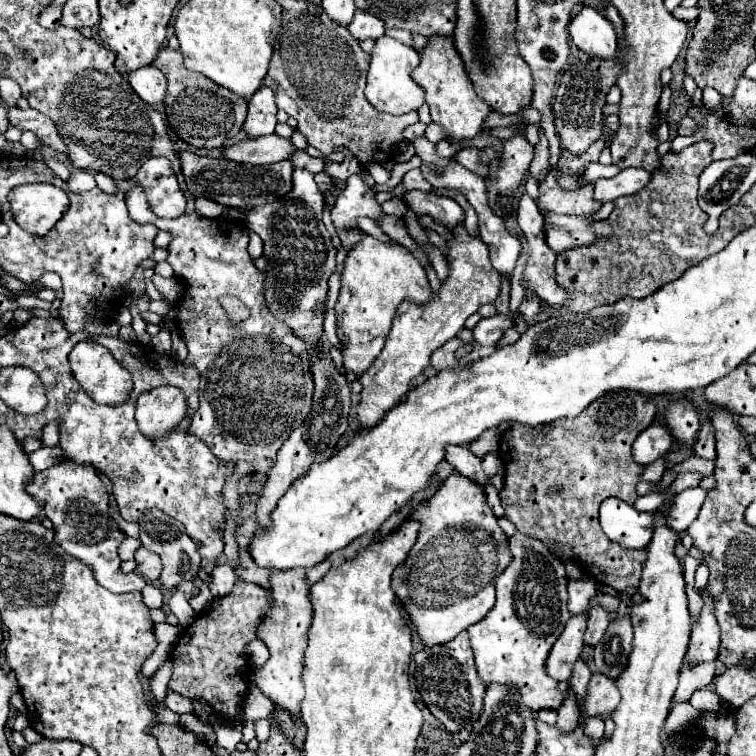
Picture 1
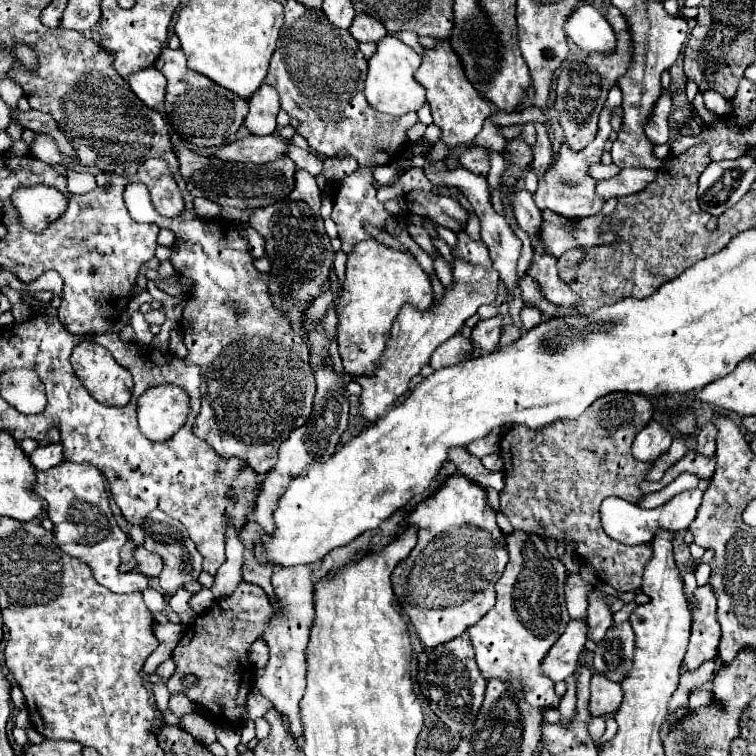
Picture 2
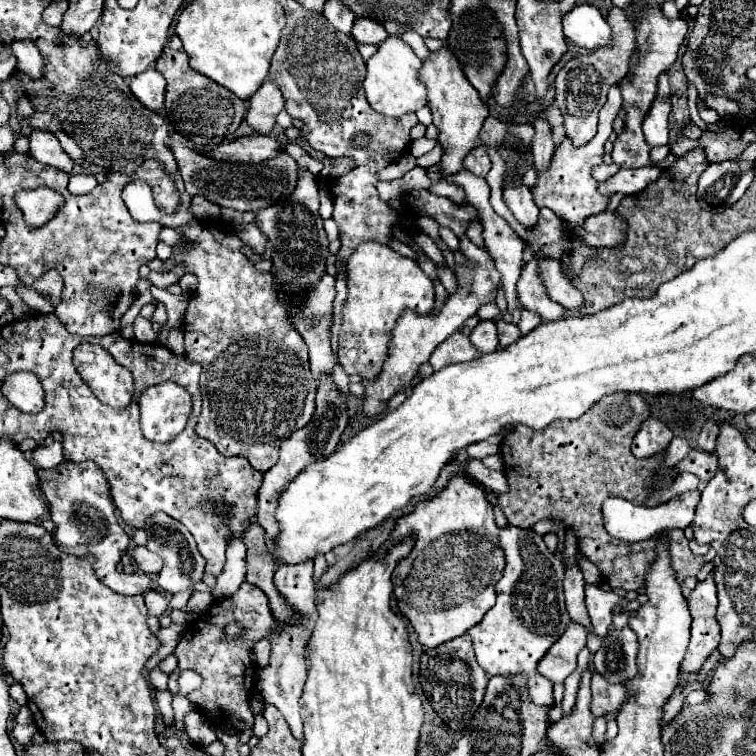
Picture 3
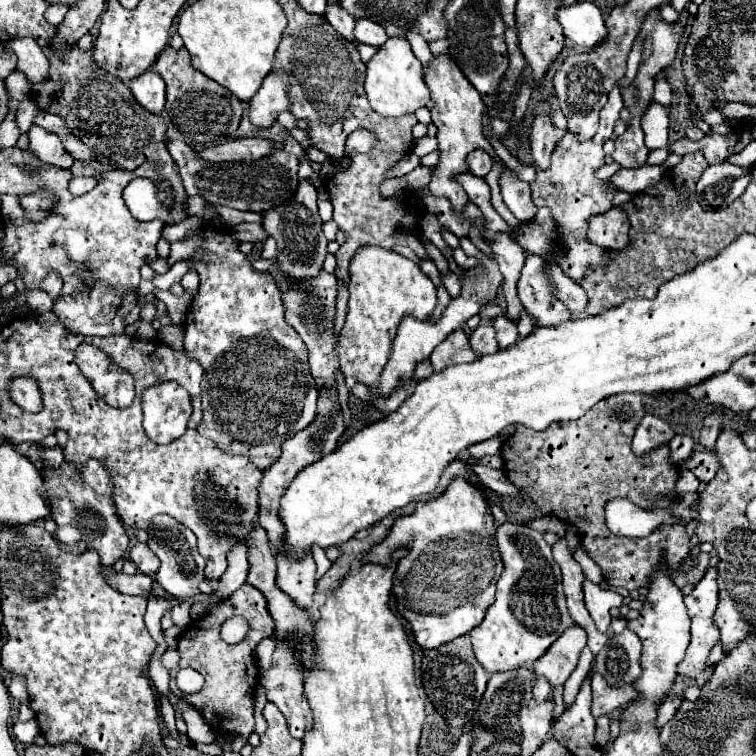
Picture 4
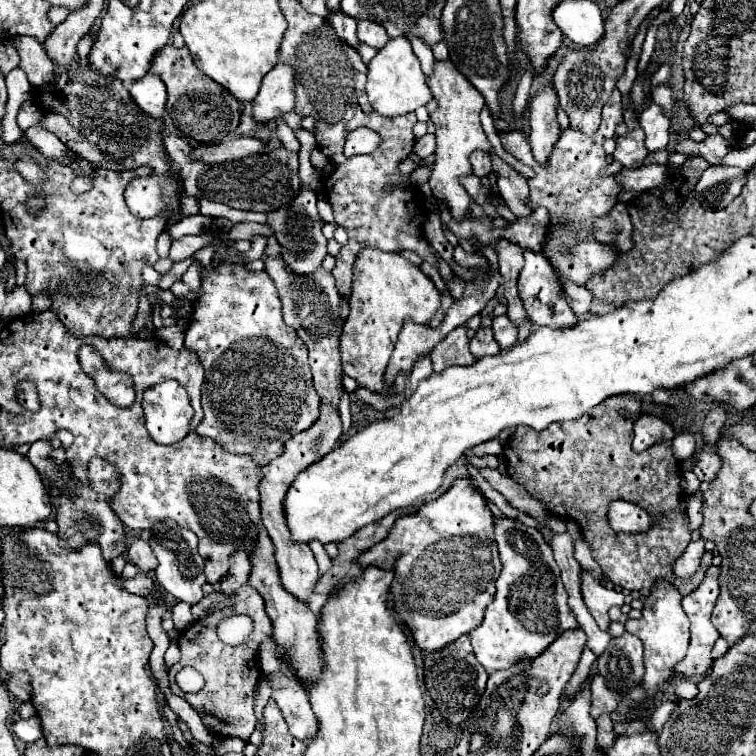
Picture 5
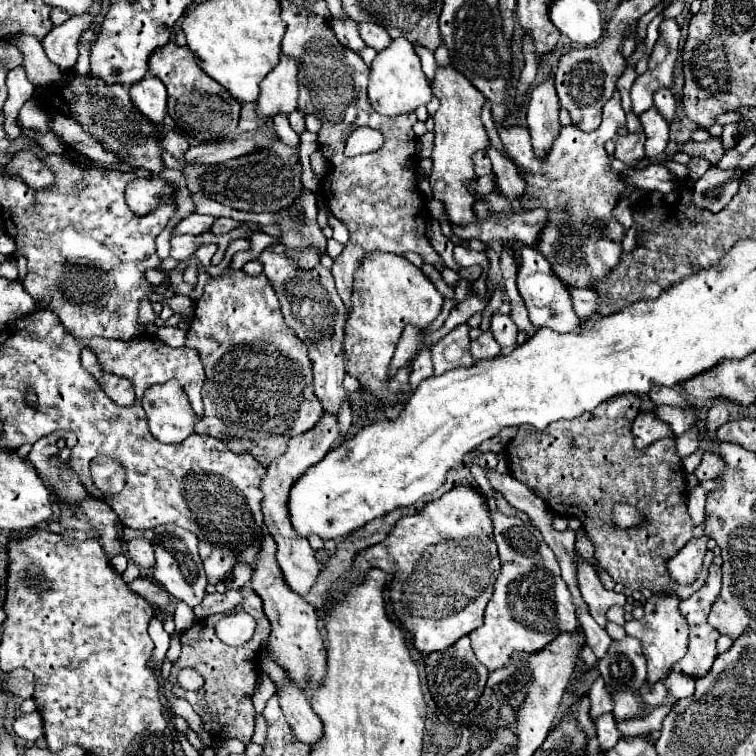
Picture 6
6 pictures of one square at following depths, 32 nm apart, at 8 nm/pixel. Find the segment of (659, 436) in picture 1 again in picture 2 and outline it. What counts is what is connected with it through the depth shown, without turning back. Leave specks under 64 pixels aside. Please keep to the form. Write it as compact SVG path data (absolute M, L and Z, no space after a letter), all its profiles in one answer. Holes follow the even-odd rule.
M650 420L634 438L632 454L638 460L656 460L670 448L672 432L668 432L660 422Z

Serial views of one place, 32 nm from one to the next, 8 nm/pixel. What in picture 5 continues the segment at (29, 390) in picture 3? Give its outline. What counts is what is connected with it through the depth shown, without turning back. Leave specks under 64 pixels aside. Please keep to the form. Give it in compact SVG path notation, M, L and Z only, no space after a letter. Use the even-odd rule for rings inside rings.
M20 382L18 384L18 400L24 408L36 412L40 408L40 402L38 402L38 394L36 394L36 388L32 386L32 382Z

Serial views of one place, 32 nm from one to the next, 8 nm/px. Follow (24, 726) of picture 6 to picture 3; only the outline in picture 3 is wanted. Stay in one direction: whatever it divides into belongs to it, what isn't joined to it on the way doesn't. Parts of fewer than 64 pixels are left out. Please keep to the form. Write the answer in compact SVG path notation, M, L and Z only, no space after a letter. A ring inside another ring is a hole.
M32 722L32 724L16 724L14 730L12 730L12 736L14 736L20 744L24 744L24 746L30 746L30 744L32 744L32 736L34 736L34 734L36 734L34 722Z

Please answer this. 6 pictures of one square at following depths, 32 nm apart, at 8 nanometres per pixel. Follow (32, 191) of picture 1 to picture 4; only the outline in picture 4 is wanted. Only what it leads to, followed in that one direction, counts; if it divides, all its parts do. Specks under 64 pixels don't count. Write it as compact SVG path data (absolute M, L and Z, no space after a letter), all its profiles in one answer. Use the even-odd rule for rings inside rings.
M34 192L34 194L20 198L20 202L26 210L26 216L34 222L44 218L44 214L48 214L48 210L52 208L52 200L54 200L54 196L48 192Z

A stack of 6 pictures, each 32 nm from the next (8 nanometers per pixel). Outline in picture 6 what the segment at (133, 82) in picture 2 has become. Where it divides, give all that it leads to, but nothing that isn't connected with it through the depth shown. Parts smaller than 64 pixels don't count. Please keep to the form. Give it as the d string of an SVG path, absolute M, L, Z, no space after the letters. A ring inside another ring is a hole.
M146 76L140 82L132 84L130 98L136 110L140 110L154 126L160 126L164 122L168 94L166 94L164 84L158 78Z

